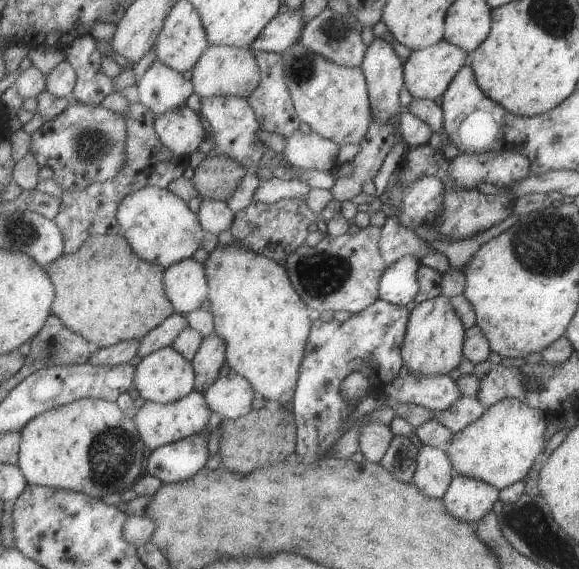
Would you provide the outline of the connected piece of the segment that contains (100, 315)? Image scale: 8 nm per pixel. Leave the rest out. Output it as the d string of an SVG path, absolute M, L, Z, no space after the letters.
M122 232L115 235L92 235L76 252L65 252L49 264L47 271L57 292L53 314L59 316L72 332L96 343L99 348L114 346L120 341L142 340L153 328L159 327L170 315L175 314L174 305L165 288L167 268L144 260Z

